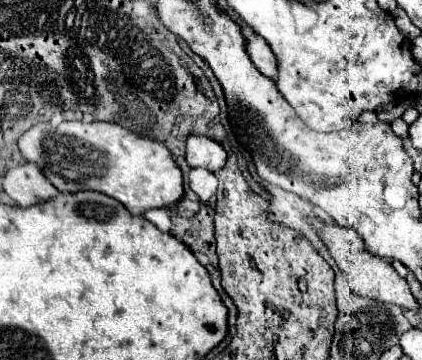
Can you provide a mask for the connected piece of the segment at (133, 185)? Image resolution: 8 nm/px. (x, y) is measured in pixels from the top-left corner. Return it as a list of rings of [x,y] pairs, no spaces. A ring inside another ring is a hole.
[[[38,123],[20,137],[18,147],[22,157],[36,163],[58,191],[98,191],[120,201],[132,215],[178,203],[184,195],[182,173],[178,165],[174,165],[170,151],[158,145],[158,141],[142,139],[114,123]]]

